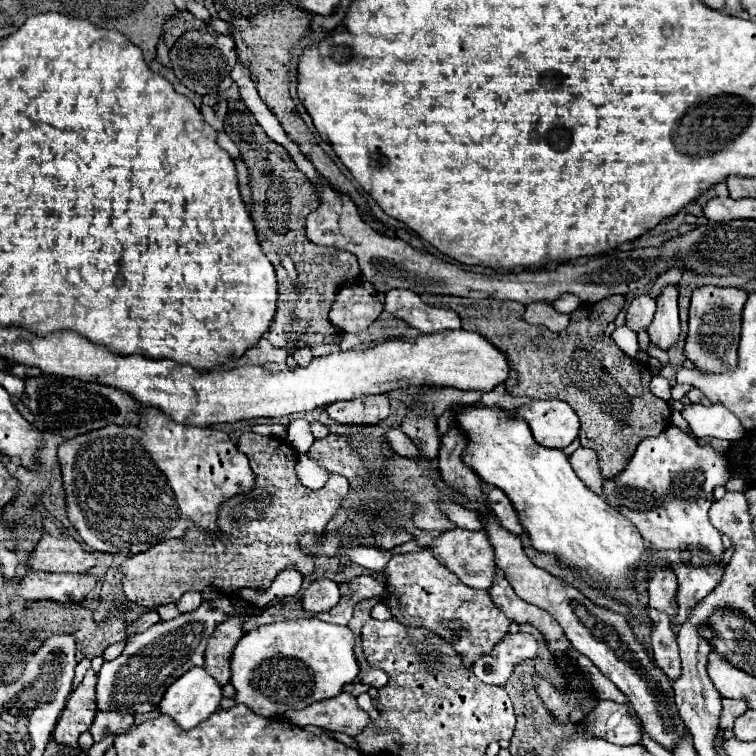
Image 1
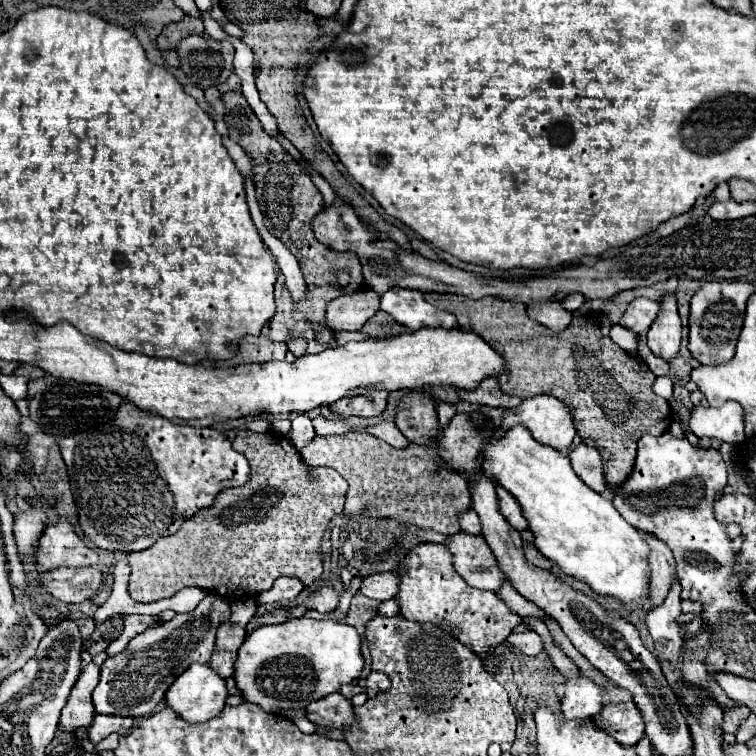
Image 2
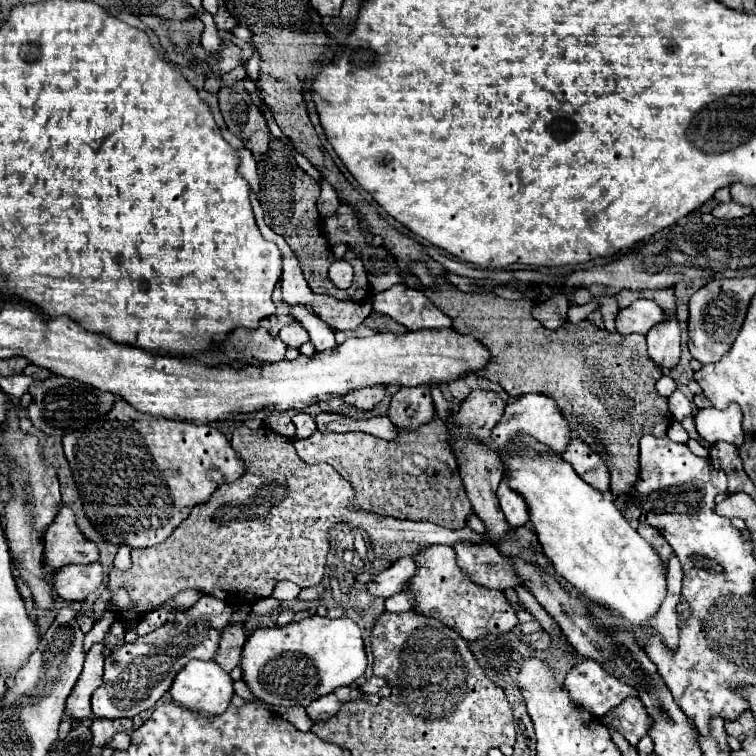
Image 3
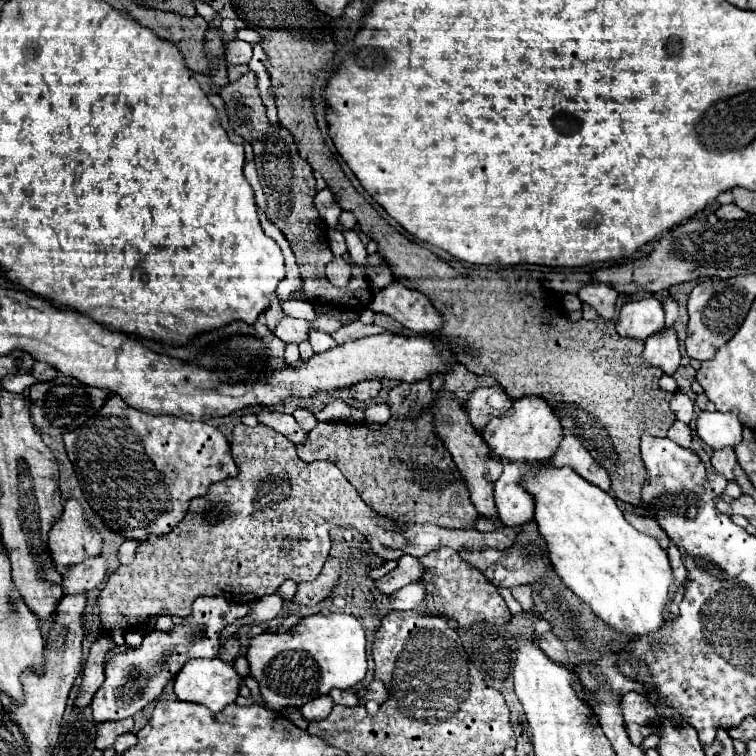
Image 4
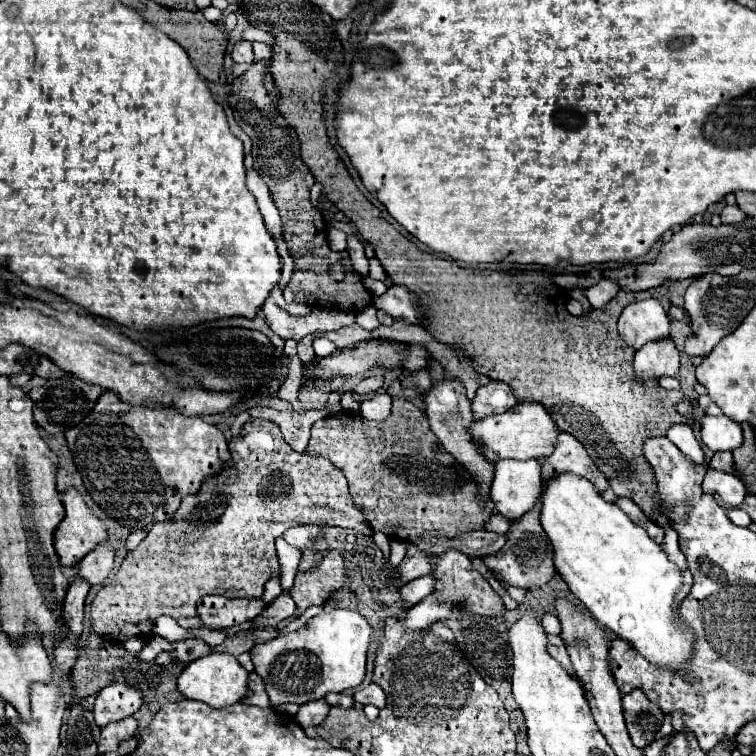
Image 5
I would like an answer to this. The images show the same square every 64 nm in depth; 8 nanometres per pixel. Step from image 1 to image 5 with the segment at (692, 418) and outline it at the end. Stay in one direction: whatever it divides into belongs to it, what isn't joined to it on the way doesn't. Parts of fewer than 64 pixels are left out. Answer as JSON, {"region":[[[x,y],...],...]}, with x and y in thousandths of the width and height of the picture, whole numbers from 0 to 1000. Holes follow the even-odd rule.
{"region":[[[931,548],[926,556],[929,585],[942,595],[971,595],[981,587],[981,566],[963,550],[937,550]]]}

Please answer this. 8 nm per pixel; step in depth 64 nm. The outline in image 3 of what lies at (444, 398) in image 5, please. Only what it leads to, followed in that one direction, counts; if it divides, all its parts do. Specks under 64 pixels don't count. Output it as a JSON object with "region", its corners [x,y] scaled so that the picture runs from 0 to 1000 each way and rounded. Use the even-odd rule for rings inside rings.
{"region":[[[603,582],[601,585],[601,601],[608,616],[608,627],[619,651],[619,659],[624,664],[627,680],[640,690],[643,696],[643,709],[651,714],[651,720],[664,717],[675,704],[675,693],[667,688],[667,680],[661,677],[659,669],[659,659],[656,659],[656,646],[664,635],[664,611],[661,611],[661,601],[656,595],[648,595],[643,587],[638,585],[627,585],[627,582]]]}

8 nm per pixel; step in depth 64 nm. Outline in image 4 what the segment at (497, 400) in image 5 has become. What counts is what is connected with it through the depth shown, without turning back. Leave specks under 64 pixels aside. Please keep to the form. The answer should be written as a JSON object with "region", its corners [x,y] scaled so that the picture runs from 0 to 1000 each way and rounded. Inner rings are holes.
{"region":[[[630,513],[624,524],[614,532],[614,540],[619,540],[619,550],[624,556],[624,563],[635,571],[640,561],[646,561],[646,553],[664,550],[677,537],[677,529],[672,521],[661,513]]]}

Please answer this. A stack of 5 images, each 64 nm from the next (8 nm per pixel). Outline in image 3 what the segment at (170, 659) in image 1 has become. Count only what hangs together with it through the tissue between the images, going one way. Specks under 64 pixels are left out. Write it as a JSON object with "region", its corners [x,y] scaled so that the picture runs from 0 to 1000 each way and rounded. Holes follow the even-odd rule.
{"region":[[[267,788],[254,804],[233,810],[230,823],[220,823],[209,833],[185,841],[180,849],[167,849],[151,860],[138,876],[135,907],[122,918],[122,942],[132,950],[177,950],[185,942],[204,937],[217,915],[230,902],[233,892],[251,873],[280,873],[288,860],[294,831],[304,823],[307,804],[283,791]]]}

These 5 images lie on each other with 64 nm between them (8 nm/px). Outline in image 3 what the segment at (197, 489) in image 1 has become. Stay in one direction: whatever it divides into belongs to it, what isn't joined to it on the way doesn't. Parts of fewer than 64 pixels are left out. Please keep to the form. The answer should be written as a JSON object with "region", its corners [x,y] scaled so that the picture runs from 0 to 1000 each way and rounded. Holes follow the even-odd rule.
{"region":[[[159,524],[130,569],[87,574],[82,590],[114,685],[140,717],[172,725],[217,717],[259,667],[275,664],[291,640],[312,638],[325,624],[291,569],[183,545]]]}

